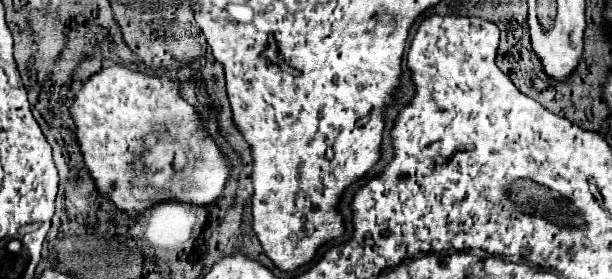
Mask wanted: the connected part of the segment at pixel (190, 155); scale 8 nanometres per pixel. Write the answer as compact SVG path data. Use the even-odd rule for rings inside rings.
M112 66L92 76L88 84L84 84L72 106L78 142L92 178L102 190L102 196L112 200L120 210L128 212L130 218L135 218L142 212L139 211L137 199L133 197L136 190L140 190L143 197L152 201L180 200L192 204L208 204L220 196L228 178L228 166L224 164L218 146L210 140L202 119L196 118L192 106L184 98L180 98L178 88L178 80L144 76L126 66Z

